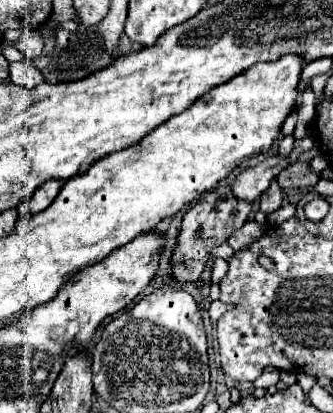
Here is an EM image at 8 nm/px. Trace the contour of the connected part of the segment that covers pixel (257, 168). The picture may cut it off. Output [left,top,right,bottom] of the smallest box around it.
[232,137,312,201]

